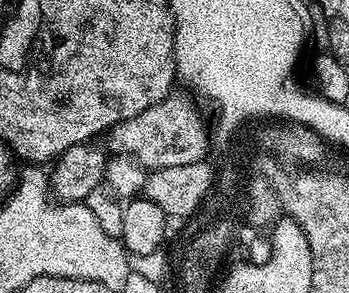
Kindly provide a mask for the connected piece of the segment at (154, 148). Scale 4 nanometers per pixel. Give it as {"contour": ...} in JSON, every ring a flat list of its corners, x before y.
{"contour":[[170,94,162,102,142,110,129,120,119,120,107,133,106,142,114,142,113,153,134,156,145,169,154,170,154,162,168,162,168,166,186,166,186,162,205,159,208,152,208,132,200,112,184,96]]}

